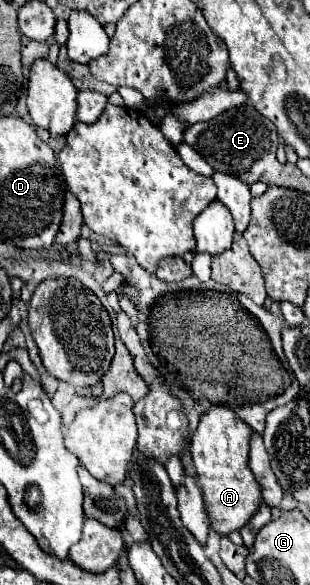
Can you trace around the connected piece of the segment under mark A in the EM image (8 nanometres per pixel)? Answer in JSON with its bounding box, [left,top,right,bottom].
[192,404,262,536]

